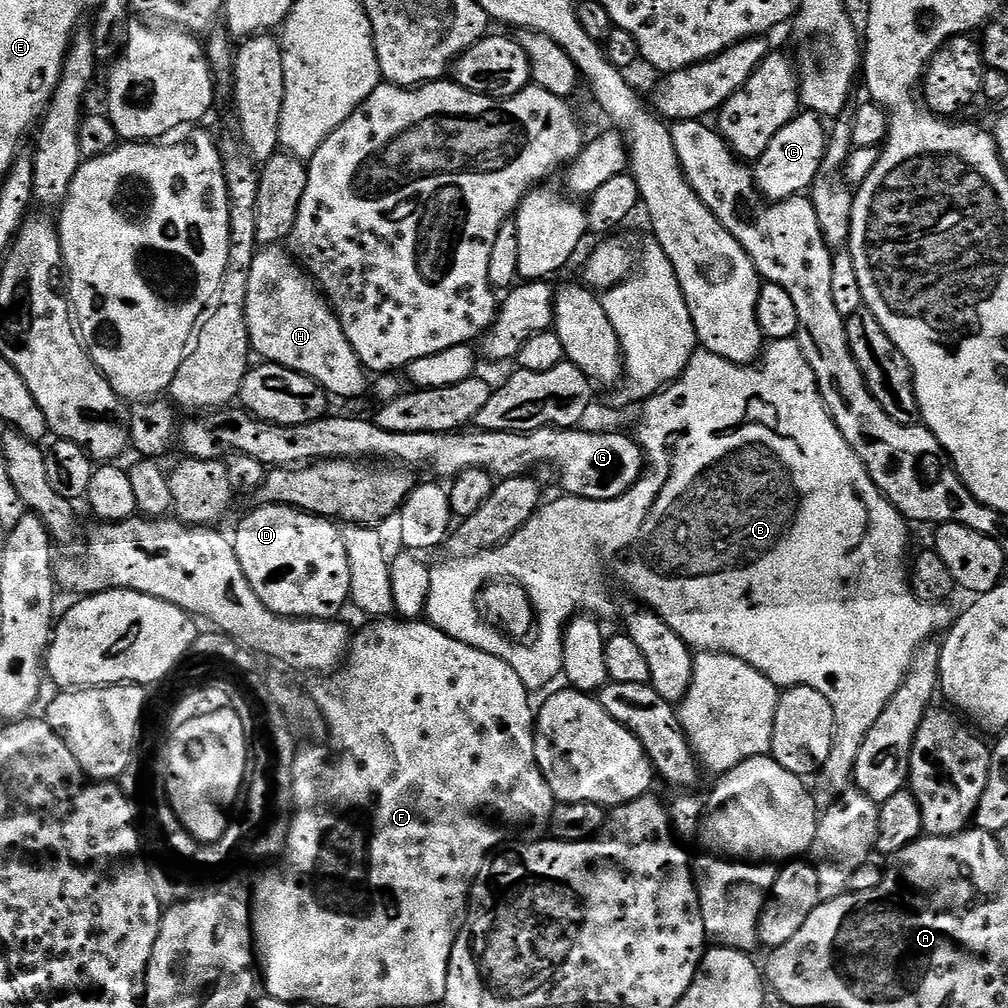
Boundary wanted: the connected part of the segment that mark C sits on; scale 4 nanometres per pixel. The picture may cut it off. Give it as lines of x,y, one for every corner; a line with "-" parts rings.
811,110
797,113
797,116
787,123
770,140
766,150
755,163
753,176
756,187
761,195
769,201
788,200
792,196
805,193
810,187
825,157
825,146
828,142
828,130
825,121

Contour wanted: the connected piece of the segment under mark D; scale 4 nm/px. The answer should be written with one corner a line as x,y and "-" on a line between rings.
286,504
256,506
237,526
234,543
238,562
242,562
242,574
246,574
246,582
254,586
254,594
258,594
258,598
262,598
274,614
306,620
331,620
344,603
349,603
352,594
350,558
346,554
343,531
335,526
331,519
315,516
312,512
301,512

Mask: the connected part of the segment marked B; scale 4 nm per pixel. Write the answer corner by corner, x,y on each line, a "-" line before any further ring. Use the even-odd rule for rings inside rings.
649,242
644,248
644,253
639,253
638,267
633,271
632,275
627,276
620,284
607,289
603,293
602,299
604,301
604,309
606,310
606,318
610,318
610,326
614,326
614,330
620,339
620,351
624,358
624,371
623,375
628,376
628,392
632,396
648,396
651,392
659,390
663,384
668,384
680,371
682,374
670,386
666,387
662,392
654,395
644,406
644,412
640,420
638,434
636,433
637,441
644,449
647,464
645,465
645,472
640,480
634,485
632,489
626,494
622,494
613,500
587,500
586,498
578,498
577,496
569,496
567,494
561,495
561,500
552,500
549,502
541,503
540,507
536,509
536,513
526,522
526,526
522,526
509,538
505,543
497,545
496,548
488,548
484,552
474,552
465,554
455,558
445,559
445,564
435,565
430,574
430,594
428,595
428,605
424,607
424,616
427,623
433,624
438,630
442,630
446,634
450,634
450,638
454,638
458,642
466,642
466,646
474,646
478,650
482,650
486,654
494,654
494,658
502,658
502,662
506,662
514,670
514,674
518,674
518,678
522,678
522,682
528,687
529,693
536,694
540,692
548,683
551,682
555,676
559,677
564,671
562,666
562,646
564,645
564,629
568,626
568,621
573,616
584,614
595,614
597,617
604,618
604,615
612,608
612,596
608,593
608,580
604,577
604,564
608,564
612,559
620,560
616,564
616,572
622,579
628,583
628,588
641,600
641,605
647,606
651,611
656,612
661,618
662,622
666,622
666,626
670,626
670,630
674,630
674,634
678,634
684,641
687,642
689,648
699,650
702,652
721,652
722,654
730,654
742,658
742,662
746,662
750,666
754,666
754,670
758,670
762,674
766,674
766,678
770,678
770,682
774,682
777,688
783,690
786,688
796,688
801,684
802,686
810,686
814,690
818,690
818,694
822,694
826,698
826,702
830,702
830,706
834,710
834,718
836,719
836,744
832,747
830,758
826,758
822,769
822,777
824,776
824,792
828,798
835,798
840,793
847,790
854,780
854,766
858,762
858,750
862,750
862,742
866,738
866,734
870,734
870,730
874,726
874,722
878,722
878,718
882,715
882,710
886,710
886,702
890,702
890,698
894,698
894,694
898,690
898,686
902,686
902,682
908,676
908,671
912,668
912,659
916,651
923,646
926,641
933,639
939,632
944,634
953,625
954,612
948,609
947,603
943,604
927,604
922,602
915,594
912,593
909,581
906,579
906,560
904,564
904,547
908,544
908,528
903,516
897,508
893,508
892,503
880,493
878,486
870,478
870,474
866,470
866,466
862,462
862,458
858,458
858,454
854,454
854,450
850,446
850,442
844,441
842,438
842,430
838,430
838,426
834,422
834,418
828,413
828,408
824,405
823,398
820,397
820,388
816,384
816,375
814,370
810,370
810,366
806,362
806,354
800,352
799,339
793,338
788,340
774,340
767,345
766,351
763,353
762,362
756,362
752,365
744,365
732,363
728,359
722,358
713,352
704,349
698,349
698,341
696,339
696,331
694,330
694,322
690,318
690,310
686,306
686,298
682,294
682,286
678,282
678,278
674,274
674,266
670,262
670,258
666,258
666,254
662,250
662,246
655,242
-
501,578
511,578
520,584
521,587
528,592
529,598
532,600
532,606
535,609
535,619
538,623
534,628
534,637
536,641
533,644
526,644
528,642
521,642
519,639
513,639
511,636
501,631
496,624
489,622
482,615
481,609
478,607
478,601
481,599
482,593
486,585
491,581
497,581

